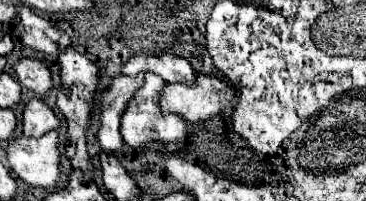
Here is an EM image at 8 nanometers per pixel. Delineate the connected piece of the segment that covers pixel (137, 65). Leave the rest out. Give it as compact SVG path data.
M166 54L160 58L134 56L122 68L122 74L128 74L128 76L136 76L140 72L142 74L152 72L170 84L196 84L196 78L198 78L198 72L192 68L192 64L174 54Z

